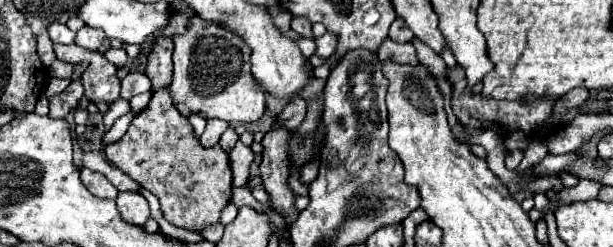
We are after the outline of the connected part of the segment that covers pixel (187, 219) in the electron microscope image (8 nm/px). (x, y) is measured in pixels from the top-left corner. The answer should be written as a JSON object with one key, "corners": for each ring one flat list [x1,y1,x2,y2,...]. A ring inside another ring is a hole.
{"corners":[[160,36,150,50,144,74,152,82,152,98,148,108,134,116,126,134,104,148,106,158,136,180,142,188,150,190,158,198,172,196,180,200,160,200,164,218,186,230,202,230,208,224,220,220,222,208,232,198,232,170,228,154,220,148,202,148,192,134,188,118,180,116,170,100,170,80,172,80,172,38]]}

